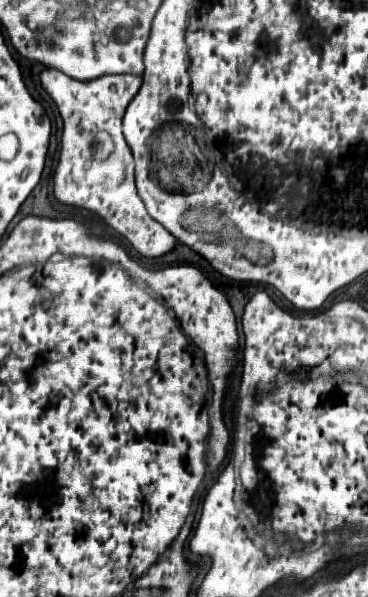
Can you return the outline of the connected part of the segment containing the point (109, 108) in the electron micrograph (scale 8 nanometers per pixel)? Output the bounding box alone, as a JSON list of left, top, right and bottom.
[41,69,177,257]

